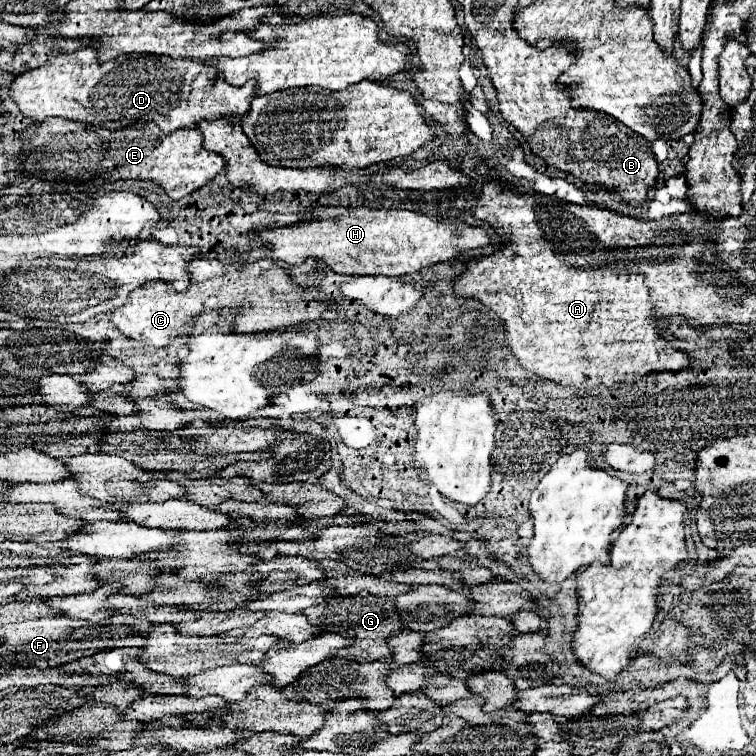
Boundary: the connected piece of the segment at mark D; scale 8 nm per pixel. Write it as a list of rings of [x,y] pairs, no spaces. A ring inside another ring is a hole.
[[[87,46],[77,52],[61,54],[49,60],[45,66],[17,74],[11,84],[11,98],[19,112],[33,122],[43,122],[47,116],[59,116],[65,120],[77,120],[85,124],[97,124],[99,128],[125,128],[137,122],[155,122],[165,134],[179,128],[195,128],[199,120],[215,120],[217,116],[237,114],[243,116],[253,100],[253,82],[235,88],[221,80],[221,74],[213,66],[205,66],[201,60],[175,60],[171,56],[155,54],[121,54],[105,64],[99,64],[95,48]]]

